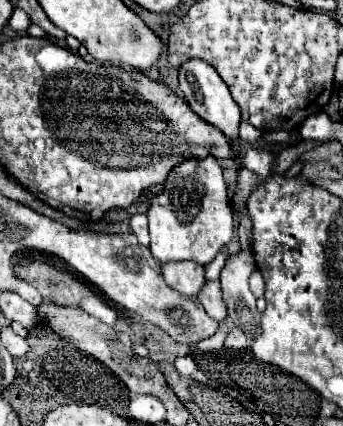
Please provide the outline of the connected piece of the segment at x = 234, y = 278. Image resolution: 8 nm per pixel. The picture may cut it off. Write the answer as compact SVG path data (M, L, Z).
M240 250L226 258L220 272L220 284L224 294L224 304L228 308L228 318L238 326L248 338L260 336L260 312L256 310L256 298L248 288L248 276L256 268L250 250Z

